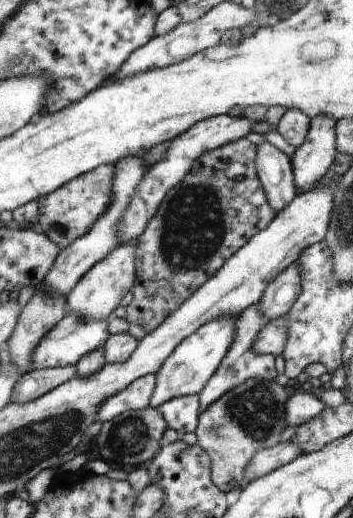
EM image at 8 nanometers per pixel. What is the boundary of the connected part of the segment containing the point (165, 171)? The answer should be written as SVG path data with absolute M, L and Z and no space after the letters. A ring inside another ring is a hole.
M219 115L211 117L209 120L201 121L189 132L185 132L182 136L176 136L174 140L169 143L169 147L165 149L165 155L161 161L148 166L146 174L142 178L141 184L138 186L137 192L134 194L133 200L127 207L126 213L123 213L122 224L119 225L119 238L122 242L129 243L136 240L143 235L145 227L149 221L154 217L159 205L163 203L167 191L171 187L175 187L187 171L191 169L191 165L195 163L195 159L199 159L203 153L213 151L223 145L239 141L245 138L251 132L251 125L254 121L247 119L245 116L229 117L229 115Z

